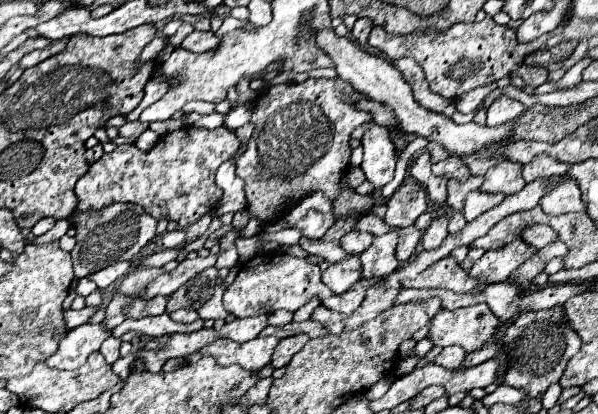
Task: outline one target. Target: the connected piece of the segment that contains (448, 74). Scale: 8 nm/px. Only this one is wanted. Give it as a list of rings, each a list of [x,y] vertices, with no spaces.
[[[486,16],[482,22],[470,22],[470,24],[454,24],[444,32],[436,30],[424,30],[404,36],[390,36],[384,28],[374,28],[370,32],[370,46],[384,52],[390,60],[398,60],[404,56],[412,56],[418,60],[418,64],[424,68],[426,80],[430,84],[430,90],[434,94],[440,94],[446,100],[456,100],[464,92],[490,84],[498,78],[510,78],[510,76],[522,76],[532,86],[540,86],[548,82],[548,68],[538,66],[524,66],[524,58],[538,48],[546,44],[550,34],[544,34],[542,38],[520,44],[516,40],[516,30],[498,26],[490,16]]]

